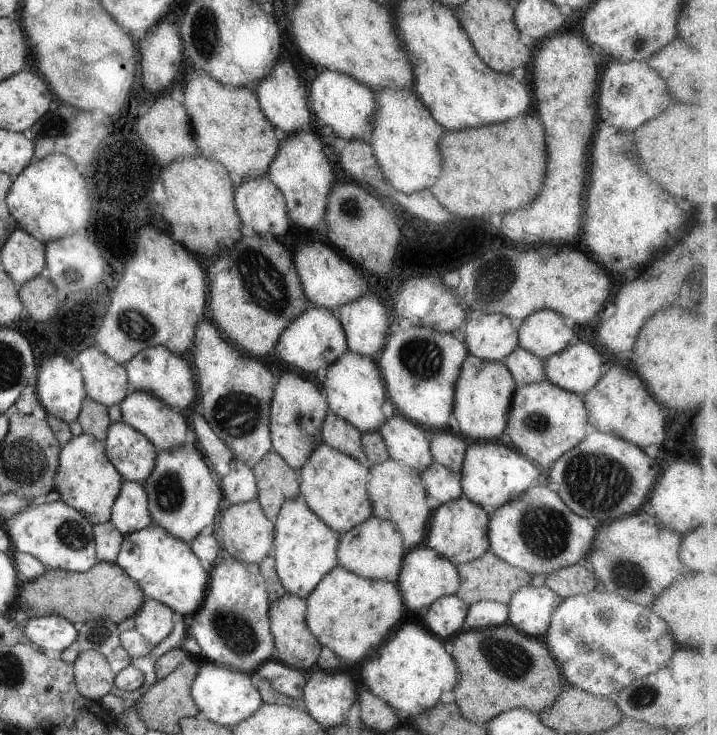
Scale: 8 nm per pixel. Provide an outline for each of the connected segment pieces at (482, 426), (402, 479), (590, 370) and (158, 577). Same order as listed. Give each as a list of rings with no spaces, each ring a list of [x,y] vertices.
[[[469,354],[464,358],[454,386],[452,415],[458,422],[456,430],[469,443],[496,443],[507,426],[512,398],[517,390],[514,378],[501,362],[488,362]]]
[[[393,459],[371,466],[367,492],[372,504],[373,516],[392,522],[392,525],[399,531],[408,551],[425,545],[427,528],[434,510],[426,504],[428,495],[421,484],[421,476],[417,471],[403,466]]]
[[[581,341],[544,360],[546,379],[576,395],[586,395],[603,378],[600,354]]]
[[[155,523],[149,528],[124,537],[115,564],[120,566],[128,577],[138,584],[146,599],[156,600],[182,617],[194,615],[203,606],[208,589],[209,574],[201,566],[201,561],[194,555],[188,543],[174,539]]]

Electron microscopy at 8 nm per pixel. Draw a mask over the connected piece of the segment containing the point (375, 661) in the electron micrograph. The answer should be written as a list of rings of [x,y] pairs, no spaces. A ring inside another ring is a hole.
[[[402,622],[400,628],[394,632],[394,636],[383,645],[368,661],[359,666],[358,674],[362,674],[362,680],[377,698],[384,700],[394,711],[403,717],[420,717],[441,703],[441,696],[445,692],[452,691],[459,682],[457,663],[448,652],[449,647],[438,636],[426,630],[425,626],[418,626],[412,622]]]

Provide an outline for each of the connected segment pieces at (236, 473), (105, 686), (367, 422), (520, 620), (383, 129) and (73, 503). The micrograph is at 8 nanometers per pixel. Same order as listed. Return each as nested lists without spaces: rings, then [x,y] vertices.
[[[233,460],[227,476],[220,478],[223,498],[231,505],[257,500],[258,488],[253,470],[246,464]]]
[[[80,650],[72,666],[78,693],[87,700],[99,702],[115,686],[115,675],[107,659],[94,650]]]
[[[346,350],[334,364],[330,364],[319,374],[318,380],[327,397],[329,410],[355,426],[361,433],[376,432],[386,422],[382,404],[386,402],[387,394],[374,358]]]
[[[545,585],[540,588],[526,586],[517,591],[507,605],[508,624],[524,635],[542,640],[547,634],[552,614],[562,602],[563,599]]]
[[[383,89],[376,93],[374,130],[364,136],[381,165],[384,179],[390,187],[410,194],[430,188],[442,176],[442,156],[438,142],[445,128],[432,118],[424,104],[410,89]]]
[[[82,433],[73,436],[70,442],[62,446],[53,482],[61,501],[94,526],[110,521],[112,506],[124,481],[106,457],[102,442],[94,436]]]

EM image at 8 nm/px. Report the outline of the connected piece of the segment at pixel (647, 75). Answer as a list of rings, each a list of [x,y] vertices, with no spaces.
[[[608,59],[602,68],[598,89],[598,114],[602,120],[616,128],[636,130],[648,120],[670,109],[672,96],[660,74],[656,74],[646,61],[618,61]]]

